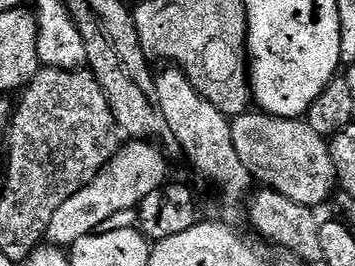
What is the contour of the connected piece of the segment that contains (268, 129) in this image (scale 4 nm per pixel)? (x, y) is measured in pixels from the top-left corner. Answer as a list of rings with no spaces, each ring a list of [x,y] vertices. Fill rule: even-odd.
[[[254,109],[237,116],[230,128],[232,145],[236,145],[236,154],[244,161],[244,169],[248,169],[251,180],[258,182],[259,179],[263,188],[311,209],[318,209],[336,191],[338,178],[327,136],[316,133],[305,118],[281,119]]]

